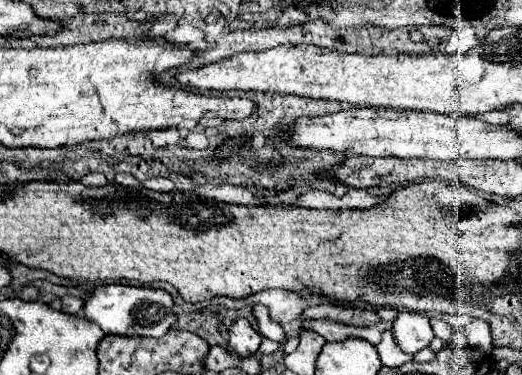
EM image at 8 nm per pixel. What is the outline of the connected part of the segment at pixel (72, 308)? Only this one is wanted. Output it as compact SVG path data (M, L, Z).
M65 295L61 299L61 311L65 311L65 313L73 313L73 315L81 313L81 305L83 305L83 301L77 297L71 297L71 295Z

